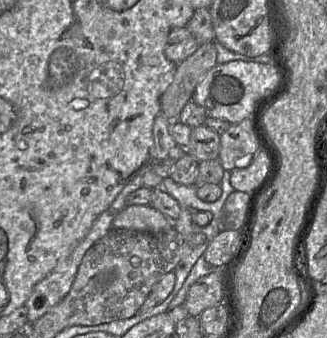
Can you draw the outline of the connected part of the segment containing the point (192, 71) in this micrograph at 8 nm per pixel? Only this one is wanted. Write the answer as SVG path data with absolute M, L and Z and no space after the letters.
M215 42L200 44L197 50L177 64L174 79L161 97L161 113L170 121L178 121L184 106L206 73L217 65Z

